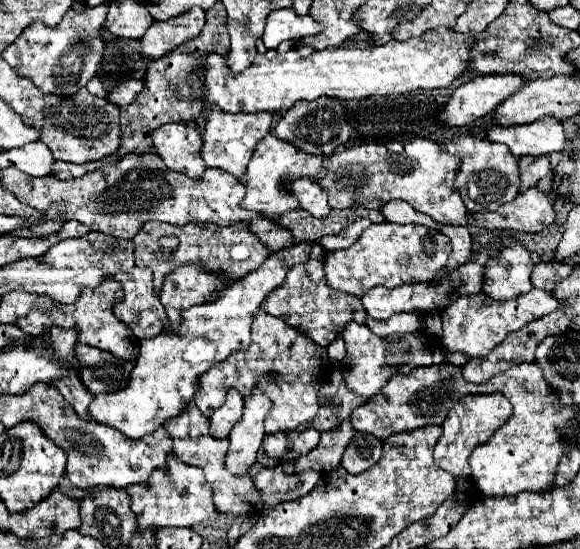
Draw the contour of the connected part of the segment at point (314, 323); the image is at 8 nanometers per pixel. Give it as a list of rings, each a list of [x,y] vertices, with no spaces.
[[[313,241],[309,261],[293,267],[285,277],[285,283],[277,287],[277,291],[267,295],[265,303],[261,303],[261,309],[269,311],[269,315],[281,317],[291,327],[305,331],[317,345],[327,347],[333,339],[339,337],[339,333],[345,331],[345,325],[349,321],[365,323],[367,313],[361,299],[357,299],[355,295],[345,295],[345,291],[331,291],[331,287],[325,283],[321,251],[323,247]]]

